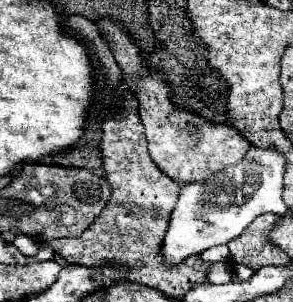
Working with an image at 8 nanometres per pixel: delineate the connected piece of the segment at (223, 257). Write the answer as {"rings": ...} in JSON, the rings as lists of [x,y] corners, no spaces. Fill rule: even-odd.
{"rings":[[[219,245],[204,251],[200,257],[211,263],[226,262],[230,259],[230,252],[227,245]]]}

